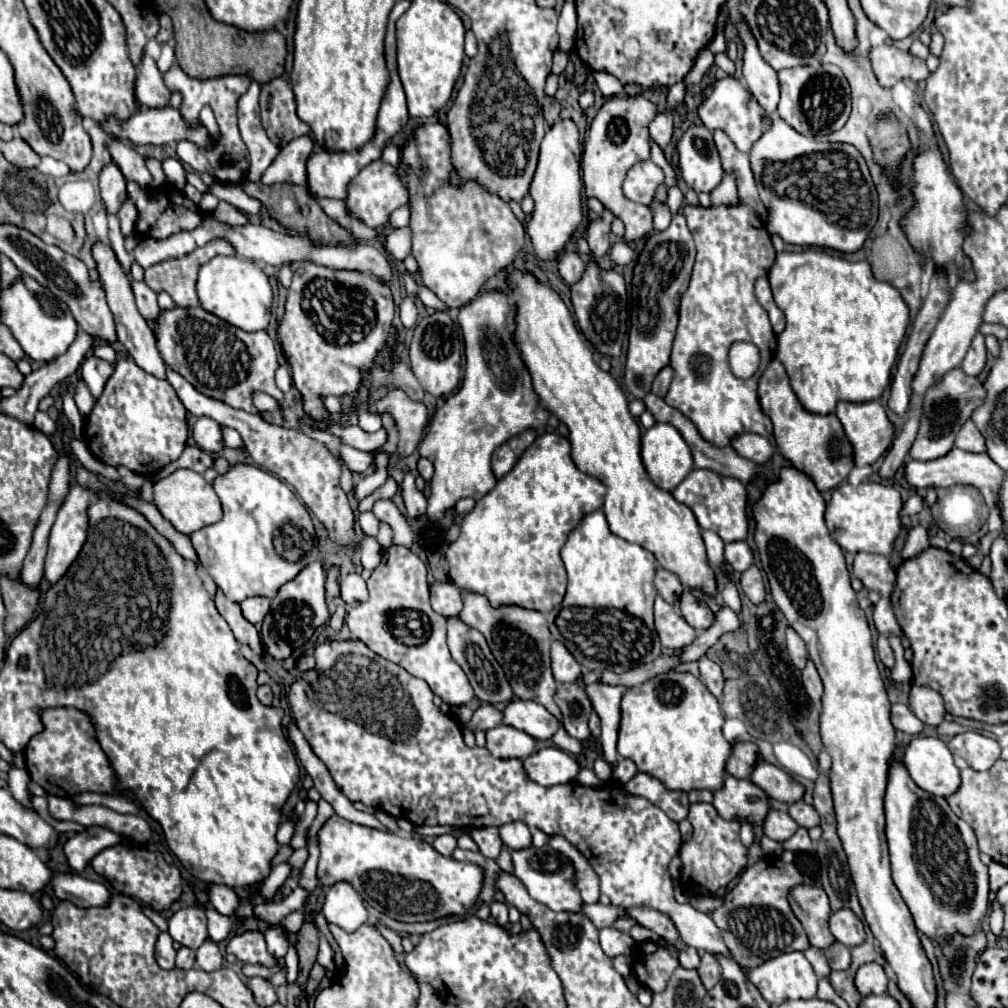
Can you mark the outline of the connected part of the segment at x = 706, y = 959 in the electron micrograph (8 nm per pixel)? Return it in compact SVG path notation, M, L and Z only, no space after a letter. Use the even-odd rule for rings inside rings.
M711 954L701 956L701 966L699 966L697 972L699 972L701 982L705 984L707 990L711 990L719 982L719 978L721 978L721 966L719 966L717 958L711 956Z

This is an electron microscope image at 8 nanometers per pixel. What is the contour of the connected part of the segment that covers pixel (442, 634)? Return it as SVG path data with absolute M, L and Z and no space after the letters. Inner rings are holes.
M391 546L383 552L381 564L367 580L367 588L369 600L349 608L345 616L353 638L361 640L381 658L399 664L411 676L425 680L445 704L463 706L471 702L475 696L473 688L447 648L447 620L437 616L429 604L427 566L423 560L405 546Z

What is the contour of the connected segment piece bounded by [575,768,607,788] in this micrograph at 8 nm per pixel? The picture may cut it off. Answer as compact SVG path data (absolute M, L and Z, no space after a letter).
M583 768L579 774L577 774L577 778L575 778L579 784L583 784L583 786L591 786L591 788L601 788L601 786L605 786L607 782L601 782L597 776L595 776L595 772L591 770L591 768Z

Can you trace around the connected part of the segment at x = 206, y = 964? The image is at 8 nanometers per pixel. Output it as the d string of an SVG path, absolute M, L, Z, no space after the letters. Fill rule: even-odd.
M207 940L199 950L197 950L197 966L205 972L219 970L223 966L223 954L217 944Z

